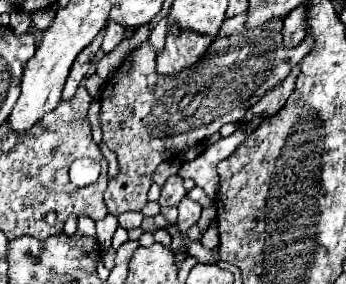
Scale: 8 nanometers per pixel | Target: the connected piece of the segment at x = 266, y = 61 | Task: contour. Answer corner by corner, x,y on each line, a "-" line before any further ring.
265,26
253,28
233,36
217,36
213,44
207,48
205,56
193,64
193,68
185,68
177,76
161,76
155,68
155,50
149,42
143,42
137,50
133,50
119,70
105,82
101,92
101,122
103,122
103,142
117,154
119,174
109,180
105,190
105,204
111,214
119,216
129,210
141,210
147,204
147,192
153,184
153,174
161,162
171,158
171,154
179,154
191,146
201,144
207,136
221,130
227,122
241,122
251,106
263,98
263,94
277,84
281,84
289,72
313,50
313,36
305,36
305,40
297,48
283,48
281,32
273,32

